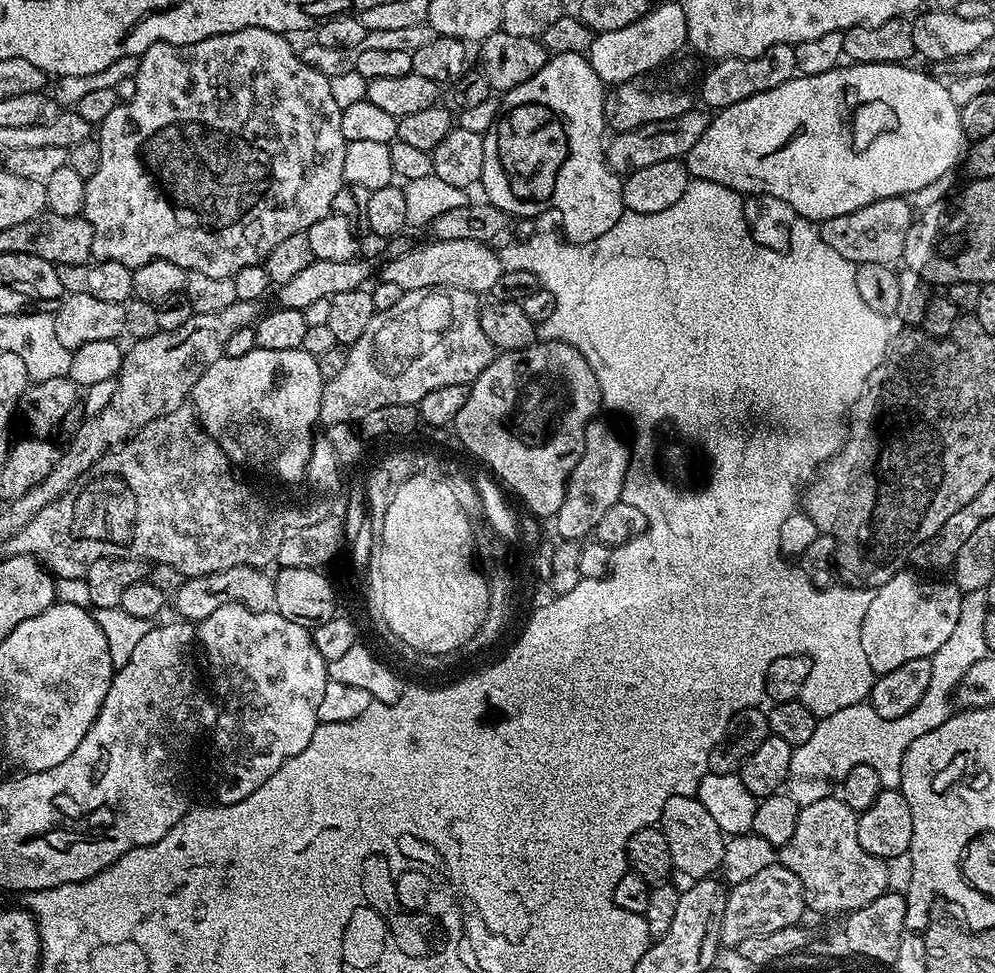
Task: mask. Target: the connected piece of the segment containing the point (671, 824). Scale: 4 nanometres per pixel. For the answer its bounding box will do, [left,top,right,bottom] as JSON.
[658,796,726,881]

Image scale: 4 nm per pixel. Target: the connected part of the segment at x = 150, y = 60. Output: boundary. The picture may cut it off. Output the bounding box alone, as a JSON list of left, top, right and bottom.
[82,28,346,278]

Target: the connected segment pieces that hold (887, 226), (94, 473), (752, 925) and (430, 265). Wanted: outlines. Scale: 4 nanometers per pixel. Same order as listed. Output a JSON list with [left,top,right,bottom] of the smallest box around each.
[[819,196,914,265],[3,402,322,578],[720,862,806,948],[378,239,506,294]]

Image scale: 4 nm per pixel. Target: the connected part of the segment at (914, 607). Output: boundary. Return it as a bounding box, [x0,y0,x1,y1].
[862,571,962,673]

